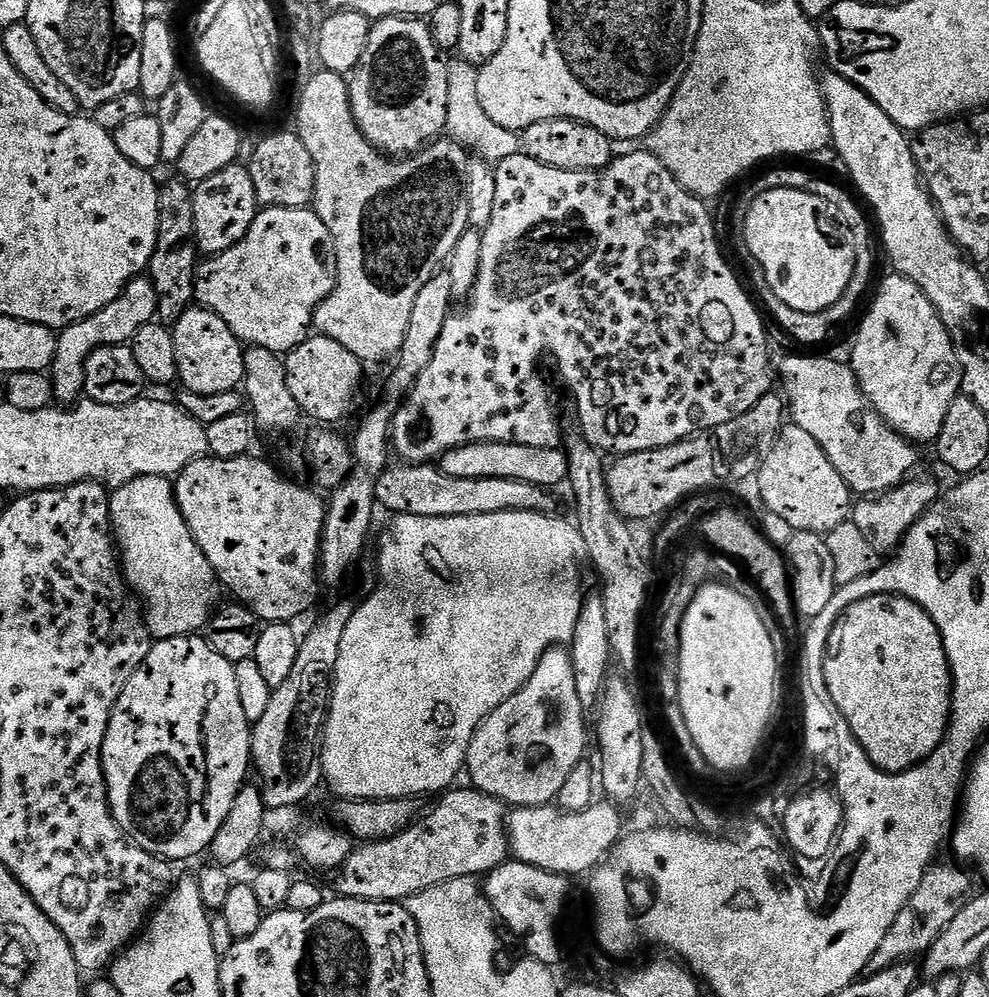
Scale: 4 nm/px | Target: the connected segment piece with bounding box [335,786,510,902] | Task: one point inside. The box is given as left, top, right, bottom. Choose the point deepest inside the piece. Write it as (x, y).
(465, 834)

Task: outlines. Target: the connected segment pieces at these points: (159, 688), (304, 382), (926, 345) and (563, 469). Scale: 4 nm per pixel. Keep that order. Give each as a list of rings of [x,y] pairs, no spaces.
[[[200,634],[155,641],[150,654],[146,654],[146,662],[142,662],[142,666],[138,666],[138,670],[134,670],[130,682],[126,682],[126,690],[122,690],[122,694],[110,714],[106,738],[102,742],[102,766],[108,791],[108,805],[112,811],[112,817],[118,822],[124,835],[142,850],[169,862],[192,860],[195,856],[202,855],[203,852],[205,855],[206,850],[211,849],[214,834],[218,834],[222,822],[226,822],[226,814],[230,814],[230,806],[234,806],[234,798],[238,798],[240,791],[245,788],[247,780],[244,779],[247,778],[248,772],[250,776],[252,730],[253,725],[249,724],[246,714],[242,710],[242,701],[238,698],[236,665],[230,663],[226,658],[222,658],[222,654],[218,654],[218,650],[211,648],[207,639]]]
[[[312,334],[284,356],[284,365],[290,394],[294,394],[294,402],[298,402],[305,417],[313,416],[324,426],[336,426],[339,420],[351,414],[366,368],[360,359],[346,350],[346,346],[338,346],[334,338]]]
[[[891,275],[881,282],[876,292],[877,300],[865,314],[856,332],[850,367],[858,378],[862,394],[867,396],[869,404],[894,431],[913,442],[934,442],[942,430],[942,422],[946,422],[946,410],[950,410],[950,402],[954,402],[962,392],[958,354],[930,298],[926,298],[926,294],[922,294],[922,290],[918,290],[918,286],[914,286],[914,282],[905,276]]]
[[[482,442],[481,444],[471,444],[470,446],[462,446],[461,448],[455,448],[454,450],[450,450],[445,456],[441,456],[438,461],[438,467],[443,470],[446,474],[450,474],[450,478],[514,478],[514,482],[534,482],[534,486],[542,486],[543,488],[549,490],[559,489],[559,484],[562,485],[568,479],[568,454],[567,451],[561,450],[559,447],[555,448],[543,448],[542,446],[522,446],[521,444],[511,444],[510,442]]]

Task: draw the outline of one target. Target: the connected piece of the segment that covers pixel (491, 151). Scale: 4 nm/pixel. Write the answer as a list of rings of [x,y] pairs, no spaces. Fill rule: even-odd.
[[[459,58],[449,59],[446,70],[446,132],[456,143],[461,144],[465,150],[471,150],[479,159],[485,160],[493,166],[502,163],[506,158],[520,152],[519,135],[506,126],[498,126],[482,110],[482,102],[478,102],[478,78],[480,77],[477,65]]]

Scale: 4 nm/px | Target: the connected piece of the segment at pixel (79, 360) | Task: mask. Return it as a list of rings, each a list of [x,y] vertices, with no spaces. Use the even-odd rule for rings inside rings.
[[[137,278],[128,283],[110,306],[63,329],[56,338],[56,357],[50,369],[55,399],[64,406],[75,405],[84,396],[84,371],[90,354],[102,346],[131,345],[134,334],[157,319],[157,306],[158,298],[151,279]]]

